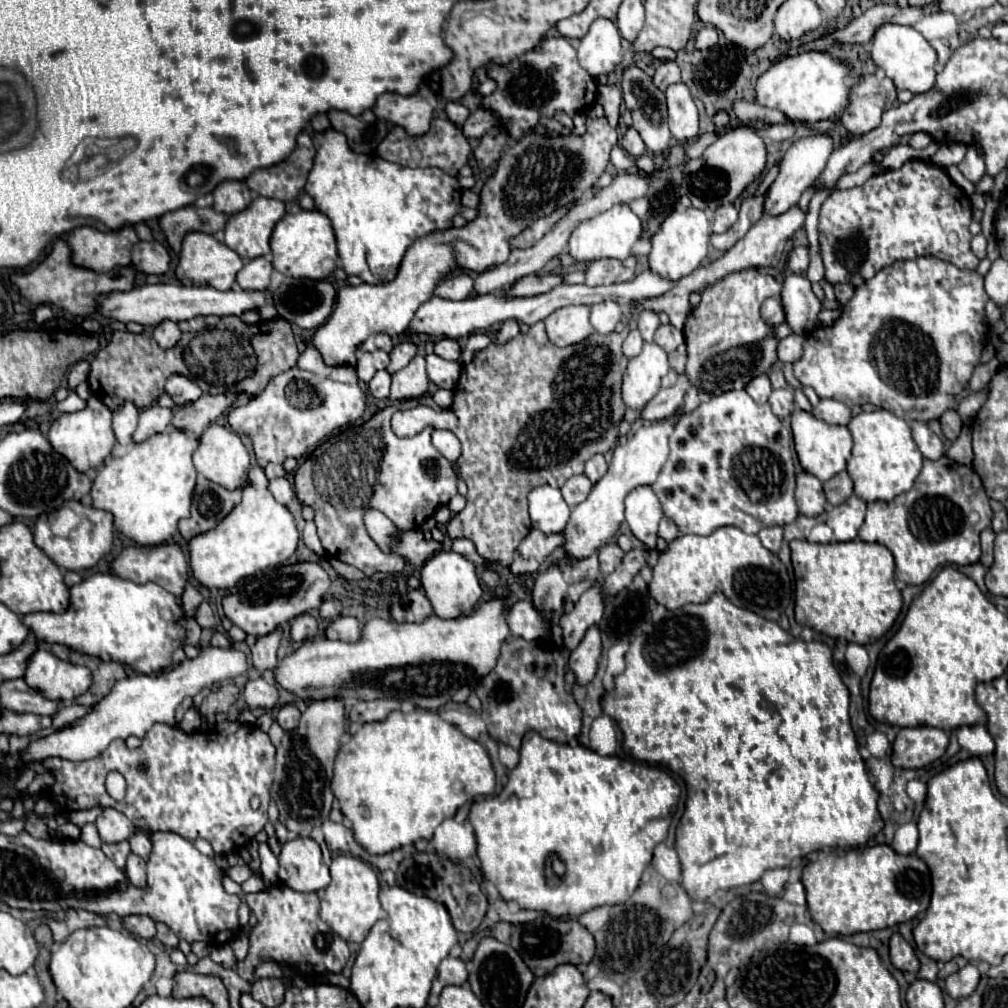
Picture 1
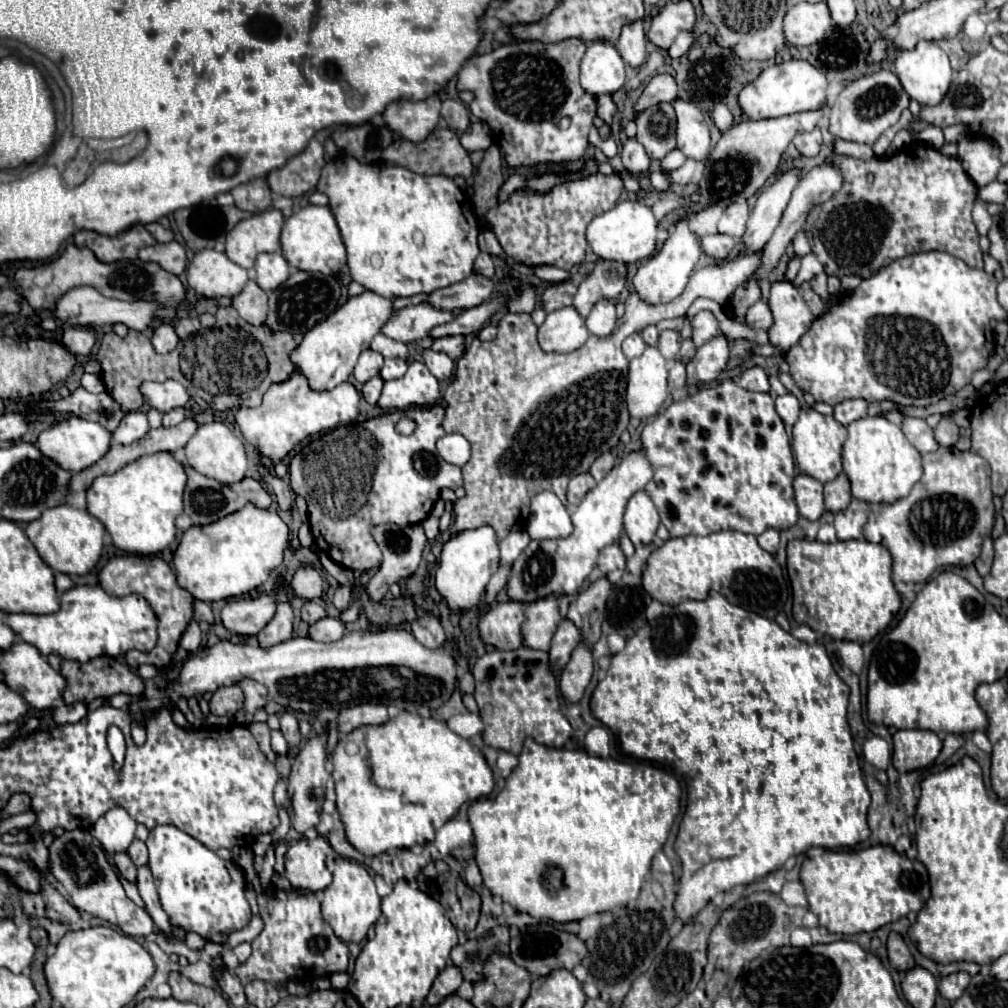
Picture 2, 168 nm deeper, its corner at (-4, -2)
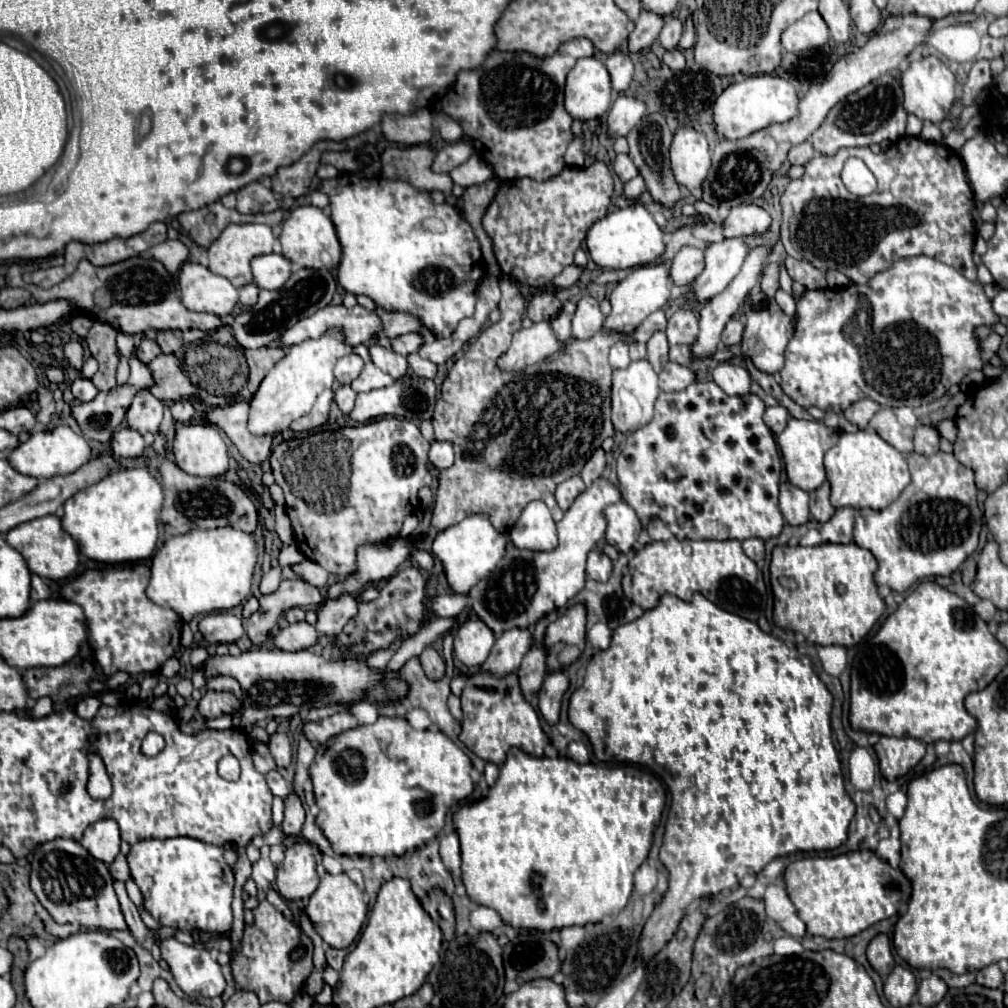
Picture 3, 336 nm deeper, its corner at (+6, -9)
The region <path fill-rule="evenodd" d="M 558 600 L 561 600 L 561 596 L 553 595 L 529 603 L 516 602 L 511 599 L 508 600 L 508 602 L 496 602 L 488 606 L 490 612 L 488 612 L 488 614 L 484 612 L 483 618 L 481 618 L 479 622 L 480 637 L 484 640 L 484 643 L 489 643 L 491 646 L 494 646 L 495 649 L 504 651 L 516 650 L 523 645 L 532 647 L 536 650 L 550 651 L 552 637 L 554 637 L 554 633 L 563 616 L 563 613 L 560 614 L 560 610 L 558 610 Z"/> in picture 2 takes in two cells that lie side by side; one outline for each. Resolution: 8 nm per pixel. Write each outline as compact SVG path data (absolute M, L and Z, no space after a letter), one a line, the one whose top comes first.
M553 595L525 603L523 645L550 651L552 637L563 616L558 610L558 600L561 600L561 596Z
M508 600L508 602L495 603L490 606L488 614L484 612L479 622L479 634L484 643L489 643L495 649L504 651L516 650L523 646L523 623L525 603Z

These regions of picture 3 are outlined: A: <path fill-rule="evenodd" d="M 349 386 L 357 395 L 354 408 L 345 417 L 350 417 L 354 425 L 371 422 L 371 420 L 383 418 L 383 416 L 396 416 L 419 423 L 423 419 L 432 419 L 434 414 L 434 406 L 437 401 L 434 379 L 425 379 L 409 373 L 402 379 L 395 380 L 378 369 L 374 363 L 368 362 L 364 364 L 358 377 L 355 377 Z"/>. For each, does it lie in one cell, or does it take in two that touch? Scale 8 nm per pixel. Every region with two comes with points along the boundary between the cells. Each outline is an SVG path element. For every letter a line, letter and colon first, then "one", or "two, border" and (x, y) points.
A: two, border (395, 380), (387, 386), (372, 388), (357, 394)

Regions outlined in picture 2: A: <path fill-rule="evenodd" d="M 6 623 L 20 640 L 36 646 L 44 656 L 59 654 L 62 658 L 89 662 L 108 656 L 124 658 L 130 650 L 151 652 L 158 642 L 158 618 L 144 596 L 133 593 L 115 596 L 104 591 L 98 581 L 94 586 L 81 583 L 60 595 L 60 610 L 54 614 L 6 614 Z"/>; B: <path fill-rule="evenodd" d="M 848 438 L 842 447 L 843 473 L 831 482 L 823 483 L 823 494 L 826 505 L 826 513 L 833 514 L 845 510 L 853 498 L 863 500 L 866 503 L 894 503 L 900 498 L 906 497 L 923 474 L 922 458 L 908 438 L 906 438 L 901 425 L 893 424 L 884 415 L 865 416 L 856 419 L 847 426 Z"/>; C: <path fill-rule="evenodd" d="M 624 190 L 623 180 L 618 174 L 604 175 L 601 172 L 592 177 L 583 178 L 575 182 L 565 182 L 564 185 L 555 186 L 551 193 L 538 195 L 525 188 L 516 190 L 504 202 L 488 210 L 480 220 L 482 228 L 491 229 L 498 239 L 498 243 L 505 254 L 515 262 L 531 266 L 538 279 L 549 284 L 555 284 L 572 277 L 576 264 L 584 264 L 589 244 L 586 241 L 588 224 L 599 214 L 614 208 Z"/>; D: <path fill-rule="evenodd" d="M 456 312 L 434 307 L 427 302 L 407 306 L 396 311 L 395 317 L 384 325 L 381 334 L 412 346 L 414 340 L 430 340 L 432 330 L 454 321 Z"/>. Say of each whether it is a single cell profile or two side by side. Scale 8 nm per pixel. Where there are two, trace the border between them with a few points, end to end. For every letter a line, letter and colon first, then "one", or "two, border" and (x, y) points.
A: one
B: two, border (843, 473), (849, 480), (850, 494), (853, 497)
C: two, border (534, 268), (537, 265), (546, 263), (572, 271)
D: one

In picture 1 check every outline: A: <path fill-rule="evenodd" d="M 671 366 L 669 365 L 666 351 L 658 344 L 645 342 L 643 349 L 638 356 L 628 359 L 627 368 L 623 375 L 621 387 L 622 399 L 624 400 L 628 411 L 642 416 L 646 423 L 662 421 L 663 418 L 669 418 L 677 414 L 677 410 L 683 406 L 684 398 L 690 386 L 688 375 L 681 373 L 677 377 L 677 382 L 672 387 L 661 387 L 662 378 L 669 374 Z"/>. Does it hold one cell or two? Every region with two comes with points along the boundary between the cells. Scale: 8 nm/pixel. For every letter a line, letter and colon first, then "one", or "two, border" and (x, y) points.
A: two, border (661, 387), (649, 400), (637, 413)

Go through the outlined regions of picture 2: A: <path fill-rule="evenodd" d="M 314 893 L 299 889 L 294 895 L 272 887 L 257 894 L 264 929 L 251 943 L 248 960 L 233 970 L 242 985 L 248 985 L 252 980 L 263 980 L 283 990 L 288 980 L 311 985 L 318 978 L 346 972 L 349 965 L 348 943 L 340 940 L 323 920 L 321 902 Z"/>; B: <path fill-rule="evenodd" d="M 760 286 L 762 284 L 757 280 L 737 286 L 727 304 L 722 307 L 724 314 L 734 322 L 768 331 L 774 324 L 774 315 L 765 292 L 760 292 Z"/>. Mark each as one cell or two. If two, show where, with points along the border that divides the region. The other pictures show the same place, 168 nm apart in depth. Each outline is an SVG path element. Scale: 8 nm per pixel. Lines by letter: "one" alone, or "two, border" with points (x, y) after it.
A: one
B: two, border (765, 297), (761, 298), (747, 311), (745, 314), (746, 324)

